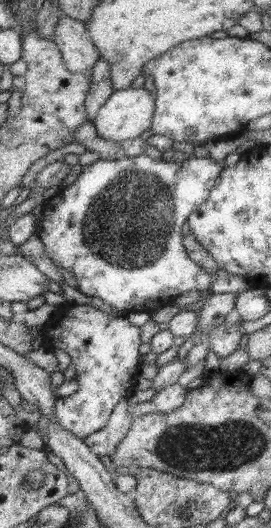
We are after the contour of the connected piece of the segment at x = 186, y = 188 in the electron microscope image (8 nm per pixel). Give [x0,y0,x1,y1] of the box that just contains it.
[35,153,223,313]

